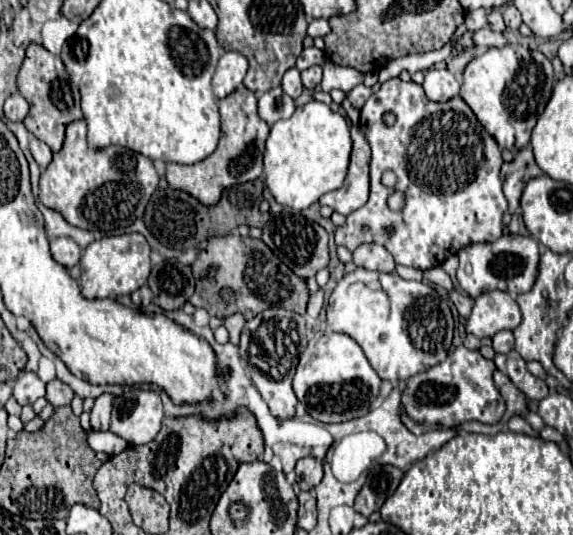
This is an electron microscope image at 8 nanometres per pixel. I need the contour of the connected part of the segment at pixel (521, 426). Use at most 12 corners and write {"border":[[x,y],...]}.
{"border":[[521,416],[510,419],[510,430],[539,436]]}

